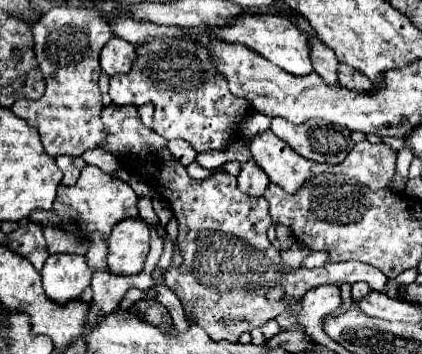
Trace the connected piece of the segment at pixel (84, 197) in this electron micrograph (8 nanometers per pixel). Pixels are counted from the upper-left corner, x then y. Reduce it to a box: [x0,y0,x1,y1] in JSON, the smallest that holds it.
[30,165,138,239]

